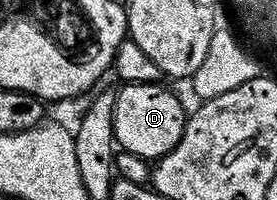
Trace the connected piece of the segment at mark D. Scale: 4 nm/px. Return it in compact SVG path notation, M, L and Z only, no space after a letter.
M129 82L118 87L113 128L119 150L128 150L133 152L133 156L148 160L158 160L175 147L177 140L181 140L188 111L183 110L182 100L163 85L159 82Z

